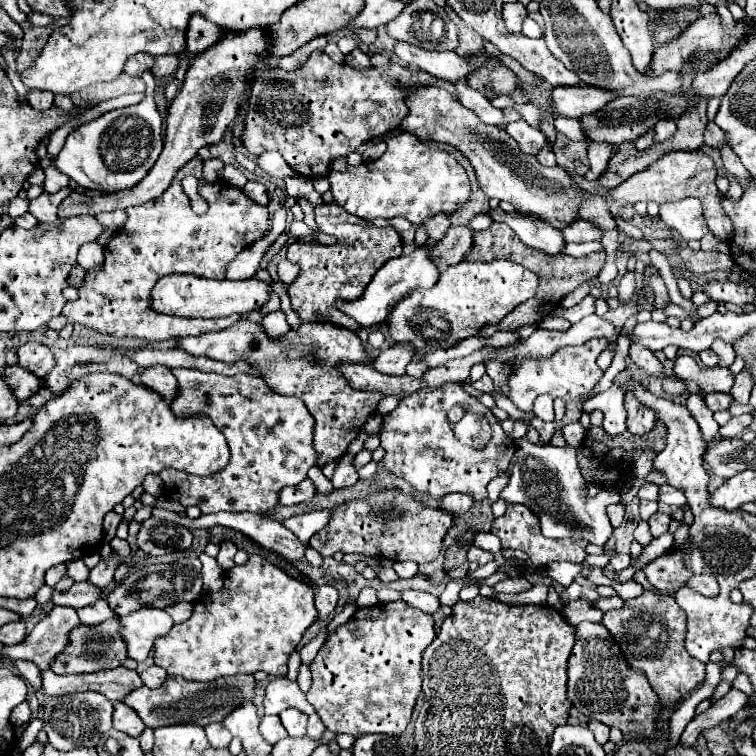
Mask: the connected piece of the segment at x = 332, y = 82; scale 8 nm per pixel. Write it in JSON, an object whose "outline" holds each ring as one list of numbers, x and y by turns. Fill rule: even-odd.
{"outline":[[312,51,308,61,292,73,276,71,274,75,274,69,270,69,258,71,254,75,242,143,256,157,264,149,274,149,296,173,308,179,320,177,328,173,330,161,334,161,336,157,346,157,350,151,356,151,364,141,394,131,408,115,408,105,404,105,404,97,408,95,408,89,416,89,416,85,438,85,438,79,430,73,402,69,398,65,390,65,390,69,386,71,376,67,352,69,350,65,334,63,324,51]]}

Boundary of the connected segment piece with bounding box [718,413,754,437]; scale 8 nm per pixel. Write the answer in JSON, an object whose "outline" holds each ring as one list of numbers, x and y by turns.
{"outline":[[744,413,744,415,740,415,740,417,732,417,730,423,724,425,724,427,720,427,718,433,720,433,722,437,736,437,740,431,744,431,744,429,750,427,752,419,754,419,752,413]]}

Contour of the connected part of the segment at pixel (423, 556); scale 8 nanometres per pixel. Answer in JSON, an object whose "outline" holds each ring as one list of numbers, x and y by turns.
{"outline":[[382,489,364,499,336,505,328,525,310,539,310,547,316,549,322,557,332,557,336,551,342,551,362,553,374,559,384,557,390,561,414,561,424,565,438,557,442,539,452,525,454,519,450,513,426,507,404,491]]}

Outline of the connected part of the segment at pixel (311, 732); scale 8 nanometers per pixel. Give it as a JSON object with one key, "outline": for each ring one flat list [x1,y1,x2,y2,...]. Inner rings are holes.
{"outline":[[312,713,310,719,308,719,308,737,310,737,312,741,320,741,320,737,322,737,324,731,326,731,326,727,322,725,320,717,318,717,316,713]]}

